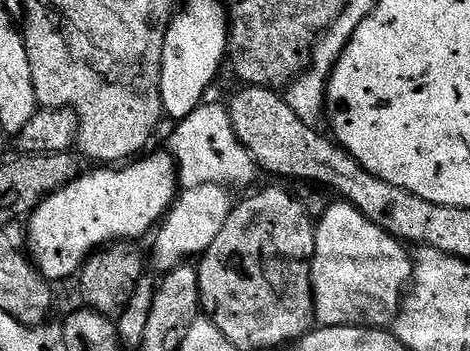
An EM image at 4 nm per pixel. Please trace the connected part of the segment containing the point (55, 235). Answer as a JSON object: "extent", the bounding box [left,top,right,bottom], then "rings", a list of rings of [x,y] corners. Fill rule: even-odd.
{"extent":[28,150,179,279],"rings":[[[168,150],[149,154],[126,162],[120,169],[105,165],[86,175],[78,174],[28,216],[28,254],[45,279],[74,278],[93,252],[110,243],[140,240],[140,235],[148,236],[164,220],[179,194],[177,164]]]}

